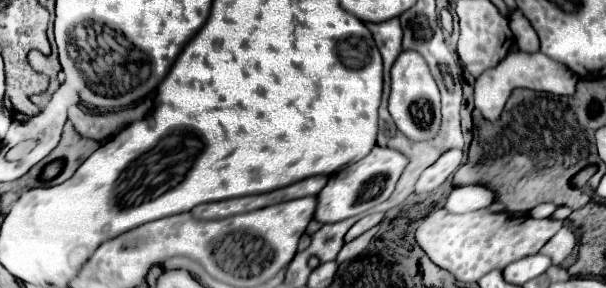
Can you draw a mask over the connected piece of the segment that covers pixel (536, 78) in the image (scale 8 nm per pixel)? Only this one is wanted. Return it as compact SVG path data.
M510 52L494 70L486 70L486 74L482 74L482 78L476 80L474 102L476 102L476 108L480 108L480 112L484 114L484 118L498 120L508 96L516 88L530 88L540 92L552 92L558 96L568 96L574 92L574 86L576 86L576 76L570 72L570 68L562 66L560 62L554 62L540 52L538 54Z

